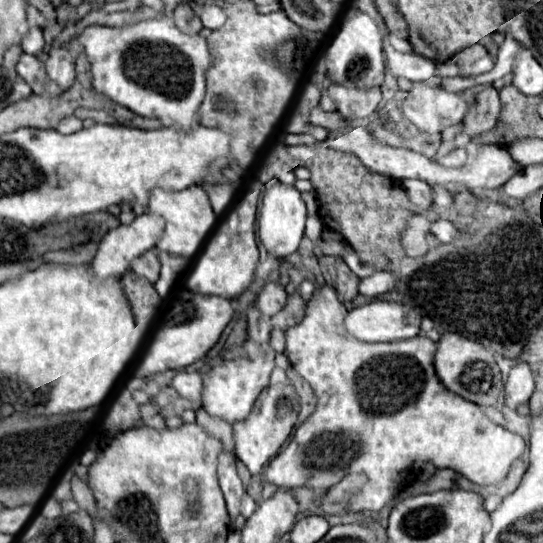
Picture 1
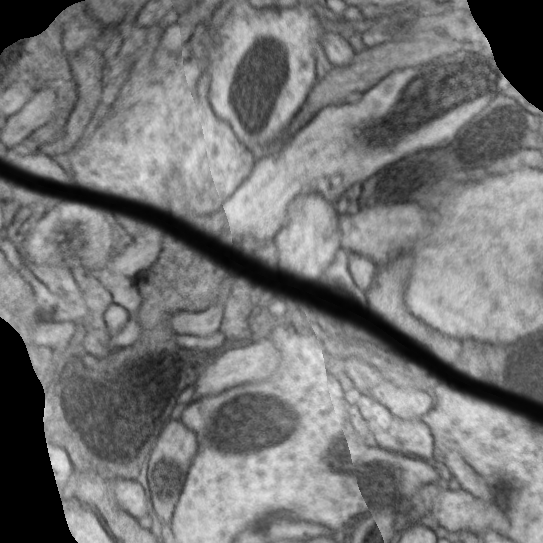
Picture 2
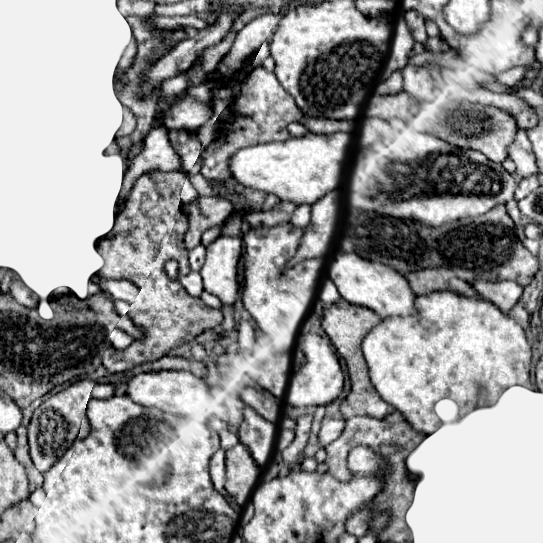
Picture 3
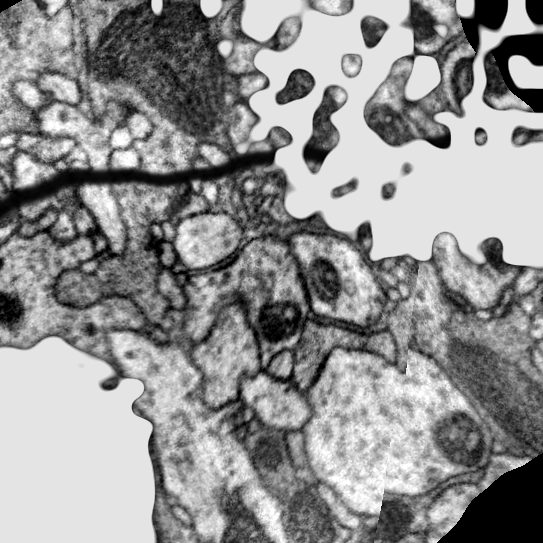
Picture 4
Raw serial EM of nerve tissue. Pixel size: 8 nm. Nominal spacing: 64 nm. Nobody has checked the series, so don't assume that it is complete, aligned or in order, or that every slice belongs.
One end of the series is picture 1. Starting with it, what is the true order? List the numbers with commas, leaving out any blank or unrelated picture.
1, 4, 2, 3

